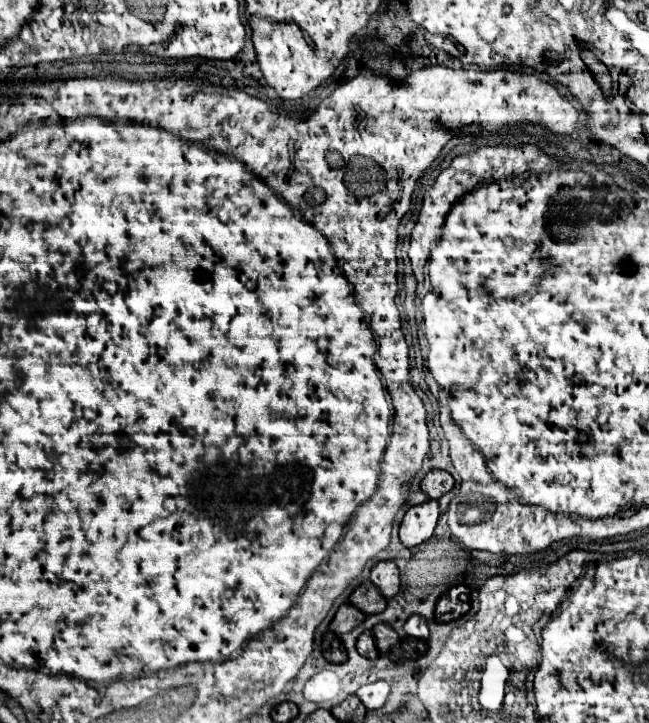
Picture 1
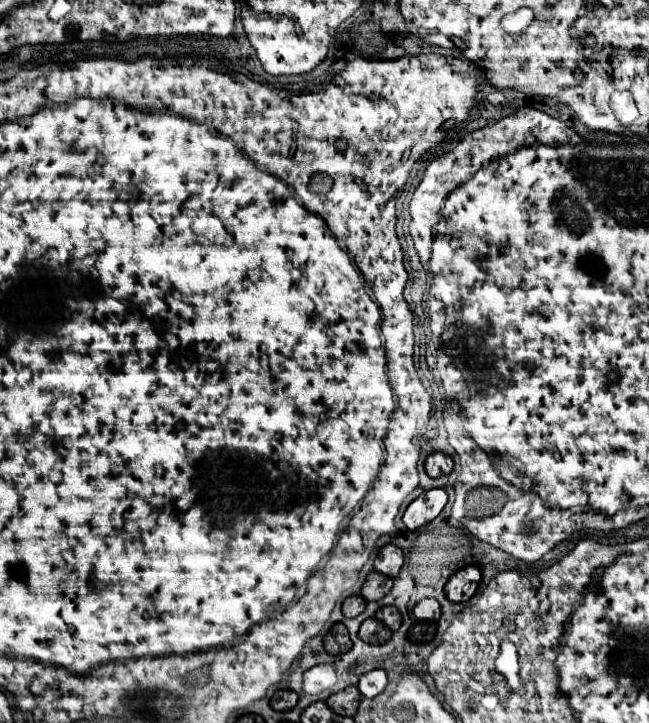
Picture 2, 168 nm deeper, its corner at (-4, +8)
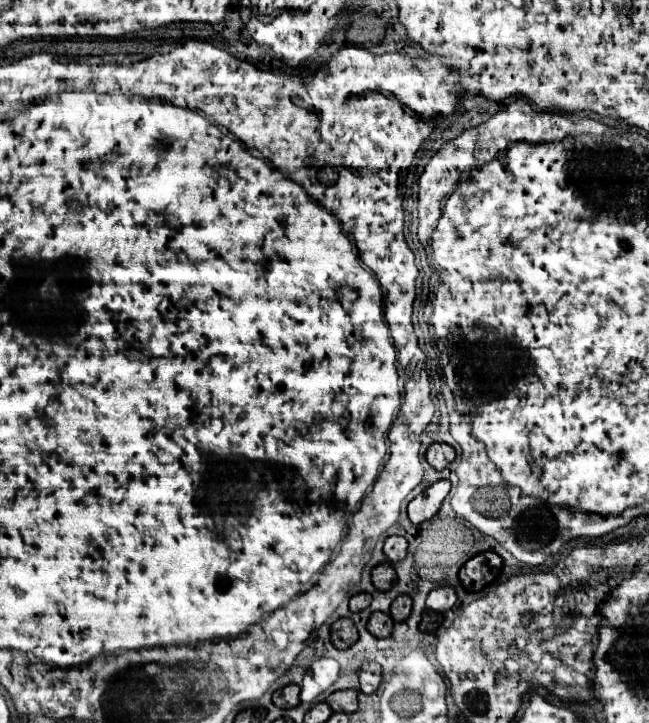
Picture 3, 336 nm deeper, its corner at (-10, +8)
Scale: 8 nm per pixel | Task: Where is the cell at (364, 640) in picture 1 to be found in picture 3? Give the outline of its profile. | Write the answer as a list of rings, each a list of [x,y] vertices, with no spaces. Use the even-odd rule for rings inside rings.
[[[374,612],[368,620],[368,632],[376,638],[388,638],[392,634],[392,626],[394,620],[390,618],[390,614],[384,612]]]

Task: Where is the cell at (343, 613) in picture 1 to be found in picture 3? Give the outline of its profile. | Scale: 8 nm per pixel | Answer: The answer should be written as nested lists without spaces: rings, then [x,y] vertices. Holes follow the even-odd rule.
[[[366,592],[356,594],[356,596],[352,596],[352,600],[350,600],[350,610],[352,610],[352,612],[362,612],[364,608],[370,606],[370,602],[372,602],[372,596],[370,596],[370,594],[366,594]]]

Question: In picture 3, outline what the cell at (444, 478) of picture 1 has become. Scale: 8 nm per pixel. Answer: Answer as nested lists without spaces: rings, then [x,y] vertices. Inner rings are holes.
[[[432,444],[426,452],[426,460],[432,468],[444,470],[454,460],[454,448],[448,444]]]

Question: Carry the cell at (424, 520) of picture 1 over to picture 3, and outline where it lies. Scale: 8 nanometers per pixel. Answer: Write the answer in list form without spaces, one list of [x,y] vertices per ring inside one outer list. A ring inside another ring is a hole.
[[[440,480],[432,484],[428,490],[424,490],[420,496],[416,496],[408,504],[408,516],[412,524],[422,524],[424,520],[430,520],[440,510],[440,504],[448,496],[448,492],[450,492],[450,482]]]

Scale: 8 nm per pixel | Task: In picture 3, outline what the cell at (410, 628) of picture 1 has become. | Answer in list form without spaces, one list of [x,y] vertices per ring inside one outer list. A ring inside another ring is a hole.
[[[436,588],[428,594],[428,600],[426,600],[428,608],[434,610],[434,612],[448,612],[454,604],[456,604],[456,592],[452,588]]]

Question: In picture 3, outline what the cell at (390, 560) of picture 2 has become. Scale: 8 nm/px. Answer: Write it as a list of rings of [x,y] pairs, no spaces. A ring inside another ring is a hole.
[[[390,536],[386,538],[384,544],[384,554],[390,562],[400,562],[406,558],[406,550],[408,550],[408,542],[402,536]]]

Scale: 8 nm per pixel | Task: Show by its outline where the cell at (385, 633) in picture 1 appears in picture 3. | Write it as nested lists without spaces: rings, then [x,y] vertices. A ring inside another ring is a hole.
[[[398,596],[390,606],[390,616],[396,622],[404,622],[412,610],[412,600],[408,596]]]

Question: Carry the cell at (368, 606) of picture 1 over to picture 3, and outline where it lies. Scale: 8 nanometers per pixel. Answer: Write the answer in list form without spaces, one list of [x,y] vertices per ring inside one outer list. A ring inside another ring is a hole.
[[[382,562],[372,570],[372,584],[376,586],[376,590],[386,592],[392,588],[394,582],[396,582],[396,572],[390,562]]]

